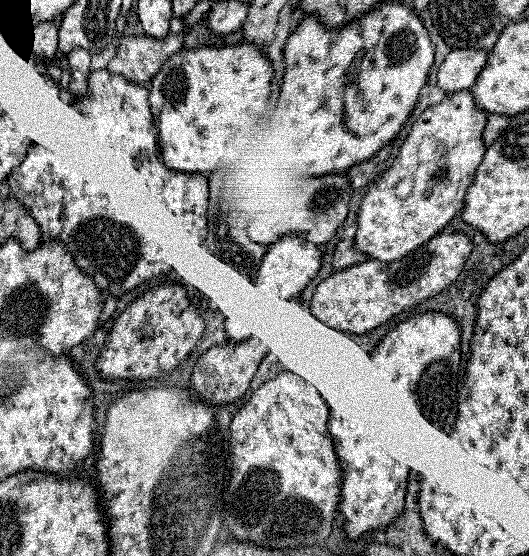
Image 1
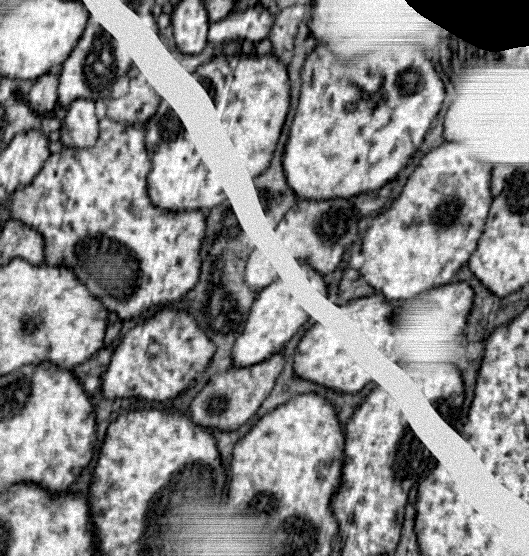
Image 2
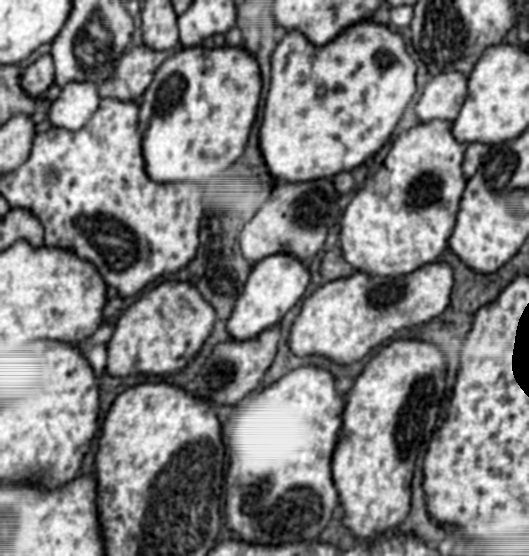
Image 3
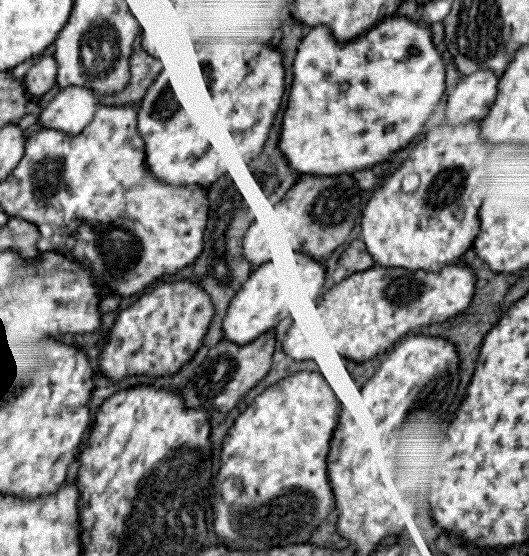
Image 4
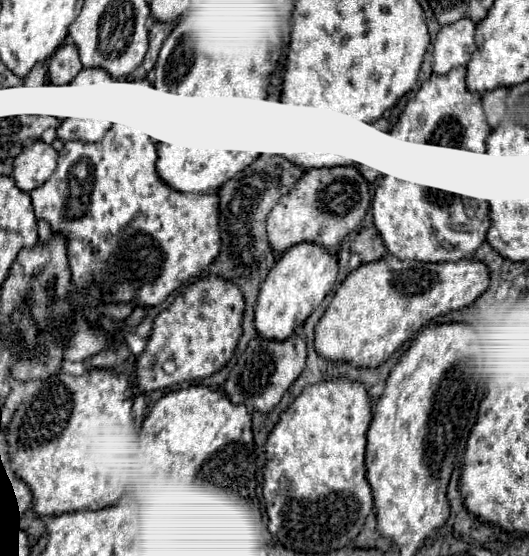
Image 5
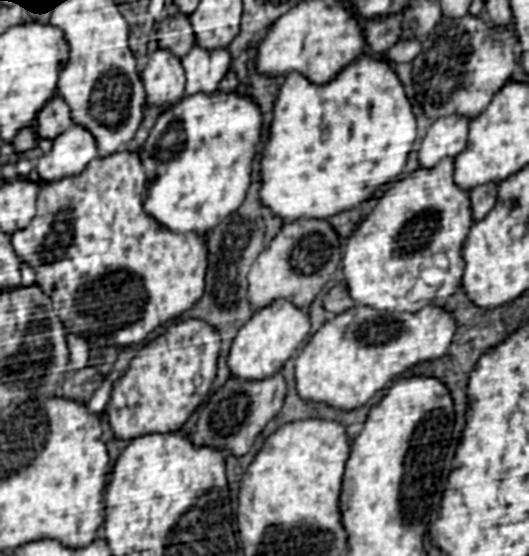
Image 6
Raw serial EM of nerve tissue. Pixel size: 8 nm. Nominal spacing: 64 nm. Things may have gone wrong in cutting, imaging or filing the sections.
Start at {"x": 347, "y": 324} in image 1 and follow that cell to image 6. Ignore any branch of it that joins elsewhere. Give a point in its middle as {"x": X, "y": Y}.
{"x": 354, "y": 355}

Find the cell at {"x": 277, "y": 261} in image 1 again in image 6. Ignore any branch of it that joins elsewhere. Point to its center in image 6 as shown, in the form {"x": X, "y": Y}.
{"x": 273, "y": 334}

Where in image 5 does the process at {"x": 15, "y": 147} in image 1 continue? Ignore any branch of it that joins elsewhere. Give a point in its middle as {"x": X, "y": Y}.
{"x": 34, "y": 167}

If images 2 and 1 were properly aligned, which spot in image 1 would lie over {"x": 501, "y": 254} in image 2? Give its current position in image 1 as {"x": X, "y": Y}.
{"x": 493, "y": 204}

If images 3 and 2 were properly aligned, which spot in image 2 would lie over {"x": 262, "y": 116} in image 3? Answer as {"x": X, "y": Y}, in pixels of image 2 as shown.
{"x": 284, "y": 133}

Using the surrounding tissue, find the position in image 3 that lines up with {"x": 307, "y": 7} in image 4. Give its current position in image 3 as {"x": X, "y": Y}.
{"x": 278, "y": 14}

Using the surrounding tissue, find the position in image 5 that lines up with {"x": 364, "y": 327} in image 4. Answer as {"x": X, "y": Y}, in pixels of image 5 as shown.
{"x": 383, "y": 320}

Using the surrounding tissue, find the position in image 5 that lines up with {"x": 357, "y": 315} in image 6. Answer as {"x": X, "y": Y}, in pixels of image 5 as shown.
{"x": 380, "y": 266}

